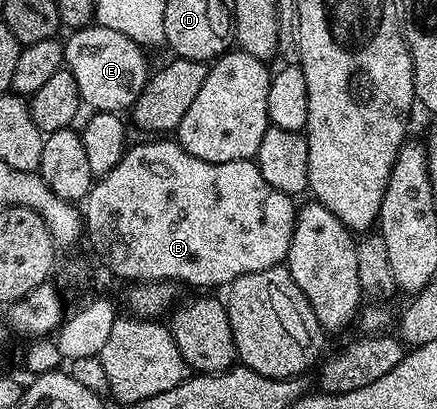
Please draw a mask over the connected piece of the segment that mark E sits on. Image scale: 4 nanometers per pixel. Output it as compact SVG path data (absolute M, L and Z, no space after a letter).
M89 26L78 28L64 44L64 63L78 82L81 101L98 112L119 112L131 109L142 94L150 68L144 65L145 49L118 30Z

